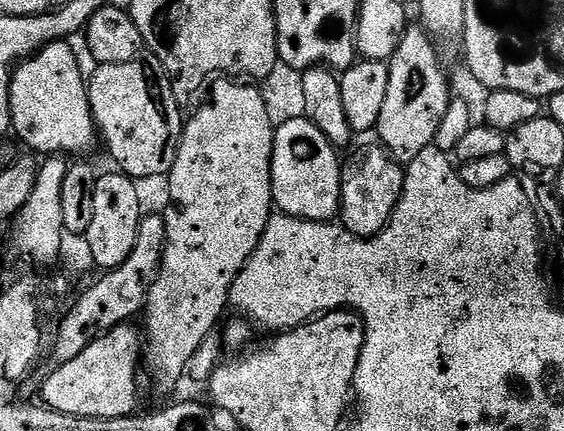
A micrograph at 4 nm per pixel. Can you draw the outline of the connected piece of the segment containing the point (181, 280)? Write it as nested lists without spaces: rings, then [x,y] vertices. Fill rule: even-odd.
[[[220,76],[207,87],[208,99],[197,108],[192,119],[189,117],[185,121],[172,171],[166,176],[172,207],[168,214],[163,215],[164,244],[142,311],[142,330],[146,335],[142,358],[146,370],[148,366],[149,372],[160,382],[166,381],[168,374],[183,375],[187,371],[190,356],[198,352],[198,344],[202,344],[202,340],[206,340],[206,336],[217,329],[216,321],[223,316],[224,309],[227,311],[230,306],[228,293],[232,291],[232,280],[248,263],[249,256],[255,252],[260,237],[264,235],[268,219],[274,214],[274,125],[267,115],[263,93],[252,86],[255,85]]]

